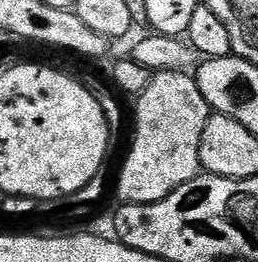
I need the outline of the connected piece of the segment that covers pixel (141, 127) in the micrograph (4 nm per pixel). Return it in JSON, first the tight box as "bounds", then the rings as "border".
{"bounds":[119,71,213,203],"border":[[[156,71],[152,74],[147,88],[134,100],[135,103],[135,140],[131,143],[131,152],[119,171],[119,200],[124,203],[156,203],[169,193],[181,189],[201,173],[199,150],[201,133],[205,133],[205,121],[213,114],[210,105],[199,88],[198,78],[194,74],[182,71]]]}

